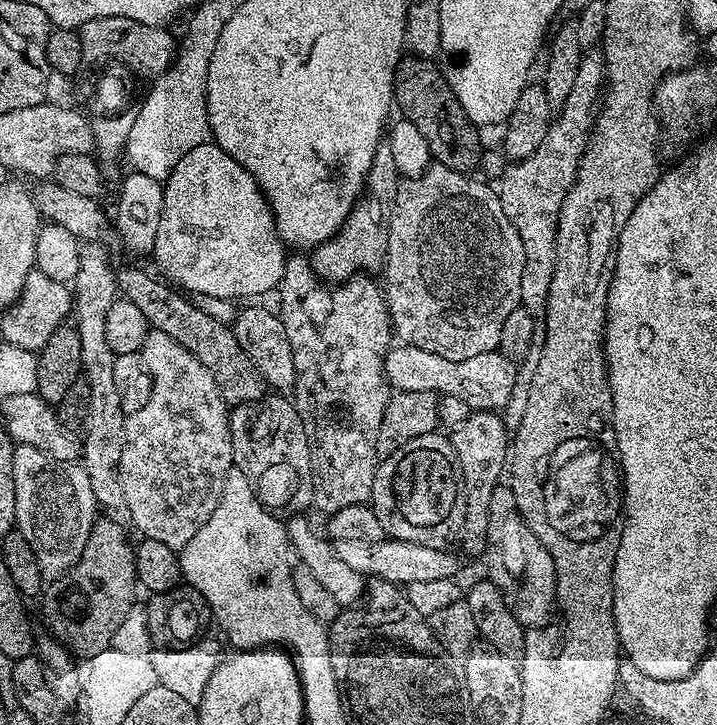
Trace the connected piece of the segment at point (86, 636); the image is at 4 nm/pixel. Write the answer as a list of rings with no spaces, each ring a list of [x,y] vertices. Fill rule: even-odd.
[[[97,519],[90,538],[86,538],[86,546],[82,550],[80,561],[69,572],[65,572],[63,576],[51,581],[42,592],[44,620],[52,627],[51,635],[63,641],[80,658],[87,658],[111,648],[114,630],[118,630],[122,618],[126,618],[126,614],[130,614],[135,601],[132,599],[135,598],[136,592],[138,593],[136,554],[133,545],[131,543],[128,545],[123,530],[112,520],[115,519]]]

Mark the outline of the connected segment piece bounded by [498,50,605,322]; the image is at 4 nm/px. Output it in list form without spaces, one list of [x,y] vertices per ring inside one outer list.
[[[589,51],[580,60],[578,75],[574,78],[574,90],[570,98],[555,113],[552,124],[546,130],[546,138],[524,160],[509,163],[501,178],[498,195],[506,218],[518,230],[522,238],[522,294],[520,307],[531,312],[537,322],[543,321],[546,302],[550,294],[550,282],[556,261],[556,231],[562,202],[576,181],[576,171],[584,148],[588,144],[588,134],[592,131],[592,121],[598,111],[598,101],[604,87],[604,57],[599,51]]]

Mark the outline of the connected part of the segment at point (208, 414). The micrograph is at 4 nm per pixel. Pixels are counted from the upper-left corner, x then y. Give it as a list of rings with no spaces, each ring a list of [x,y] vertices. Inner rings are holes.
[[[152,328],[146,342],[140,347],[138,355],[140,361],[144,363],[144,369],[148,371],[152,379],[152,393],[150,402],[146,402],[146,406],[142,406],[142,410],[127,413],[124,418],[120,481],[122,482],[122,494],[126,498],[126,516],[132,519],[133,526],[141,532],[139,535],[143,539],[163,542],[165,546],[179,550],[186,546],[186,542],[190,542],[190,538],[194,538],[194,534],[198,534],[198,530],[202,530],[202,526],[206,526],[210,514],[214,514],[214,510],[218,506],[218,498],[222,498],[222,486],[226,482],[228,472],[234,467],[232,443],[230,442],[230,422],[228,421],[230,405],[222,398],[222,394],[218,390],[218,382],[214,382],[214,374],[210,374],[210,370],[206,370],[206,366],[202,366],[202,362],[198,362],[195,354],[186,350],[186,346],[182,346],[174,338],[170,338],[170,334],[162,334],[162,330]]]

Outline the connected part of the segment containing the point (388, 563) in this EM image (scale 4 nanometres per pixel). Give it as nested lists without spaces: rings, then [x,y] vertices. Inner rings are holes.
[[[391,538],[359,540],[358,542],[337,540],[334,547],[338,558],[342,562],[346,562],[346,566],[350,566],[350,570],[358,570],[358,574],[362,574],[365,578],[385,580],[397,586],[407,586],[414,582],[451,580],[457,575],[455,572],[460,568],[461,557],[455,551],[431,549],[429,546]]]

